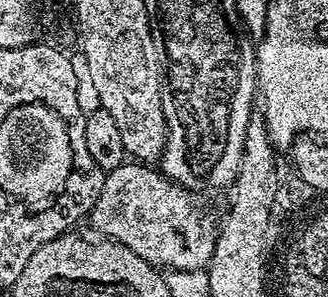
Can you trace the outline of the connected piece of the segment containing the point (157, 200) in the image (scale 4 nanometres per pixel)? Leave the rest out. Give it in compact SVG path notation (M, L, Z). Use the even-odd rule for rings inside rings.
M128 160L122 166L106 171L89 223L99 233L96 235L121 243L153 267L167 272L206 271L215 251L217 222L195 198L198 197L192 191L163 177L158 169Z

